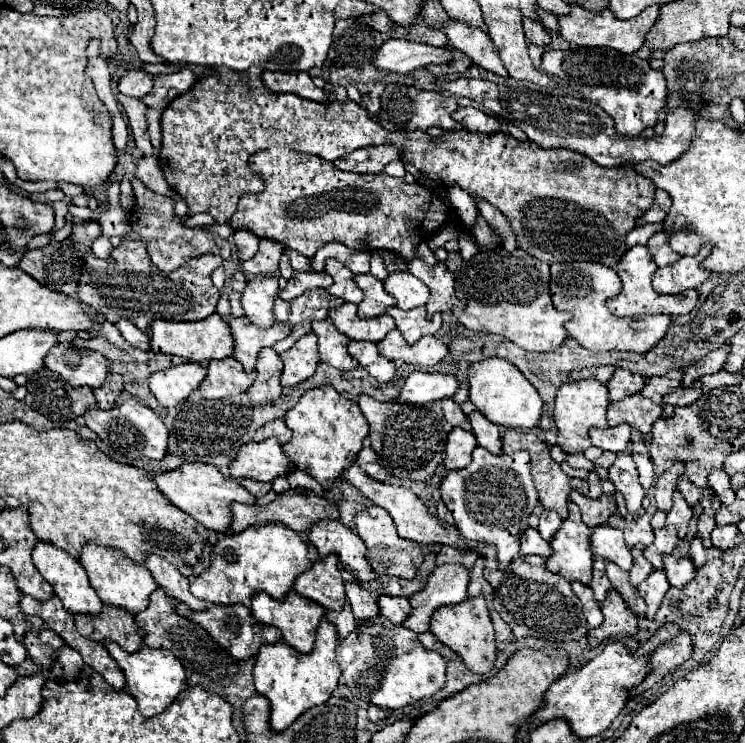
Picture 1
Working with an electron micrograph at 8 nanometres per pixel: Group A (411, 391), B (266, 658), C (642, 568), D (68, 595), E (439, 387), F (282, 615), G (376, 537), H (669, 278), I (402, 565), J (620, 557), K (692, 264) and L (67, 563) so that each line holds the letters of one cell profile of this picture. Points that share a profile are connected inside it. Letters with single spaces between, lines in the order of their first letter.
A E
B
C
D L
F
G I
H K
J

